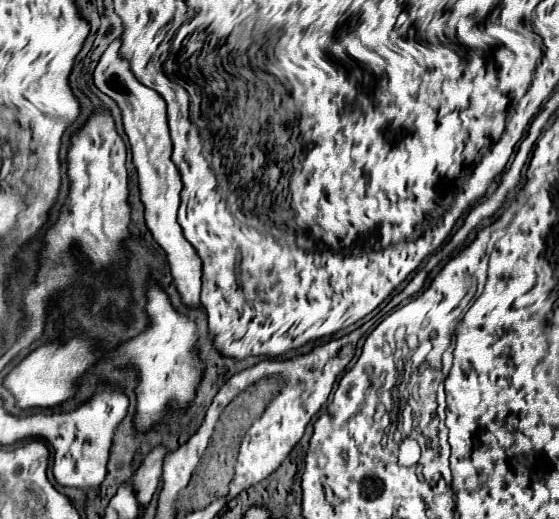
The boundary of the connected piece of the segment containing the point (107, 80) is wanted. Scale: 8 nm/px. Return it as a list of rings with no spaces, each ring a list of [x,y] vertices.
[[[120,37],[108,45],[102,53],[96,69],[94,69],[94,85],[112,97],[122,113],[124,133],[128,135],[128,143],[132,149],[134,165],[138,171],[138,187],[142,193],[142,203],[146,207],[144,217],[146,225],[152,231],[156,243],[166,251],[170,273],[174,285],[182,297],[182,303],[190,309],[202,309],[200,289],[202,289],[202,261],[196,255],[196,249],[182,235],[182,227],[176,221],[176,213],[180,207],[180,191],[182,181],[176,165],[172,163],[172,139],[166,123],[166,103],[164,99],[150,87],[142,85],[128,67],[128,61],[120,55]]]

